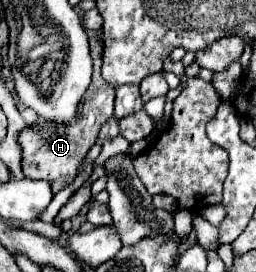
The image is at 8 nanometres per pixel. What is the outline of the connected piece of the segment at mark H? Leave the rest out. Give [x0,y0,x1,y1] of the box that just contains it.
[19,37,115,193]

